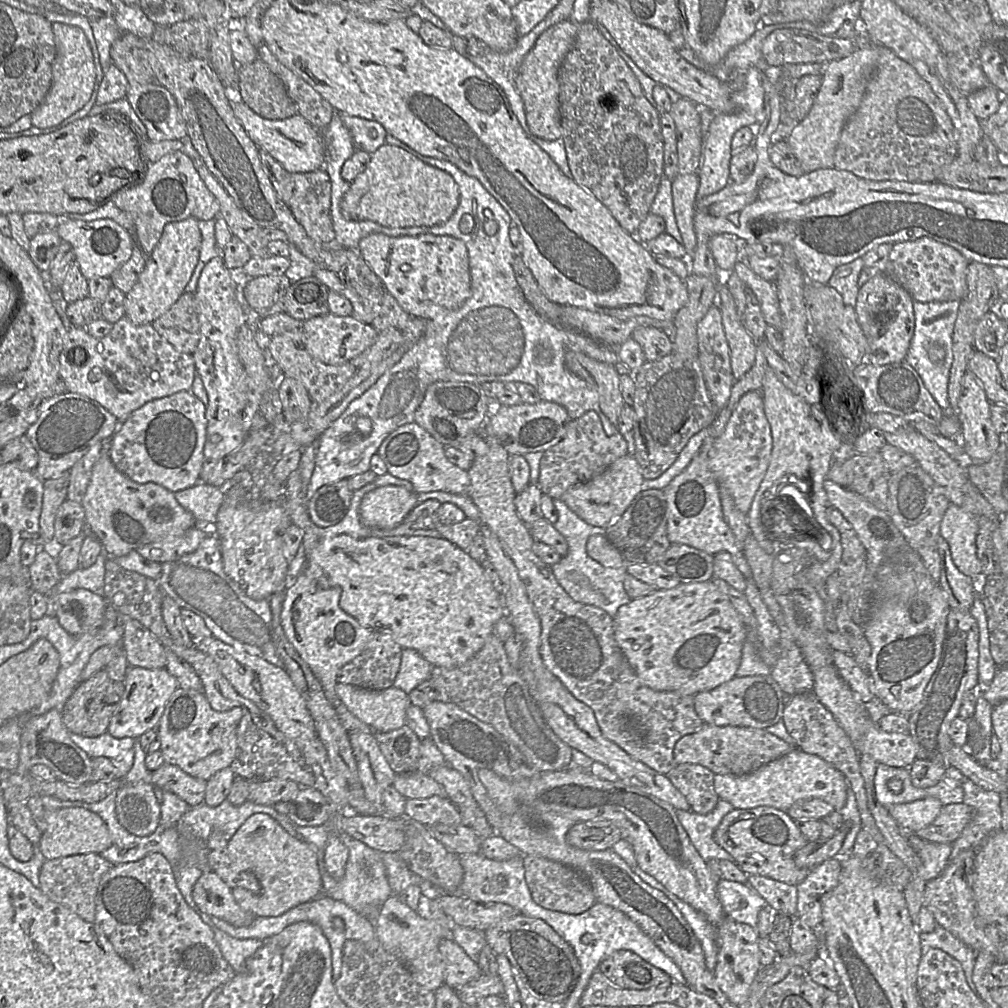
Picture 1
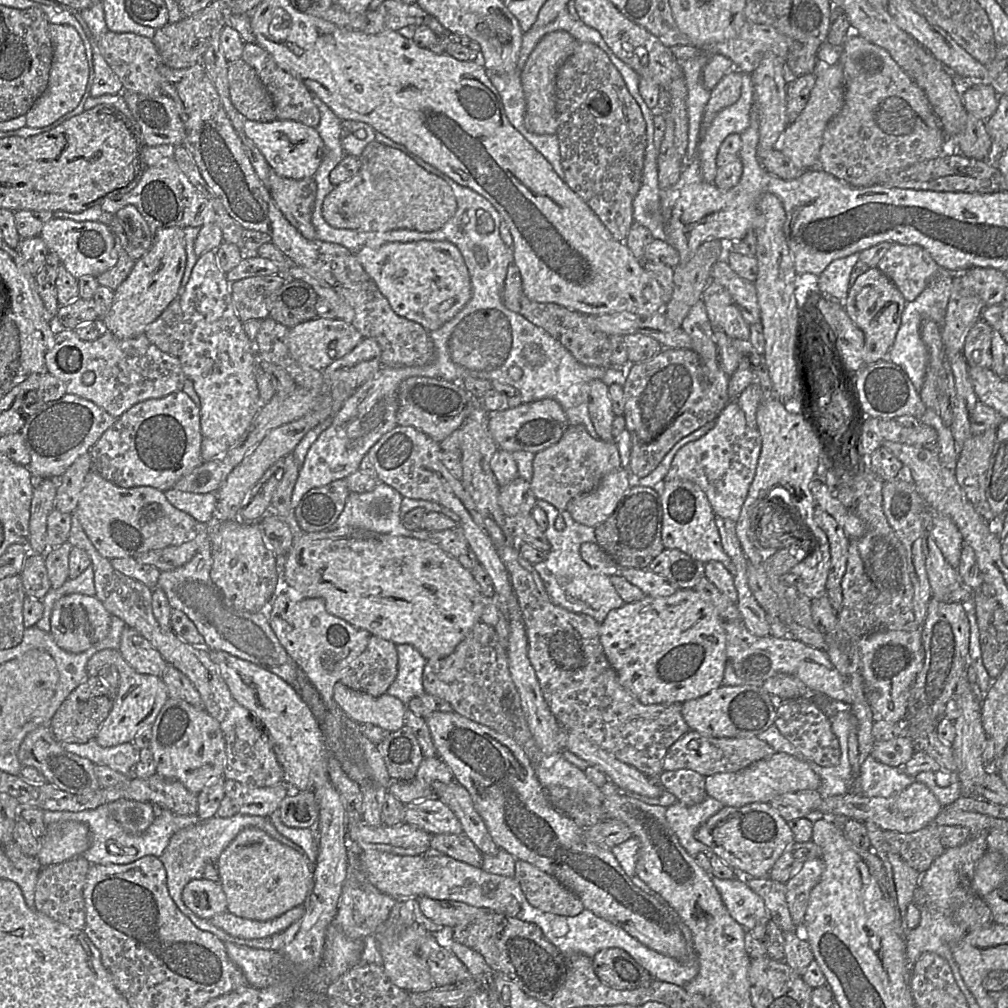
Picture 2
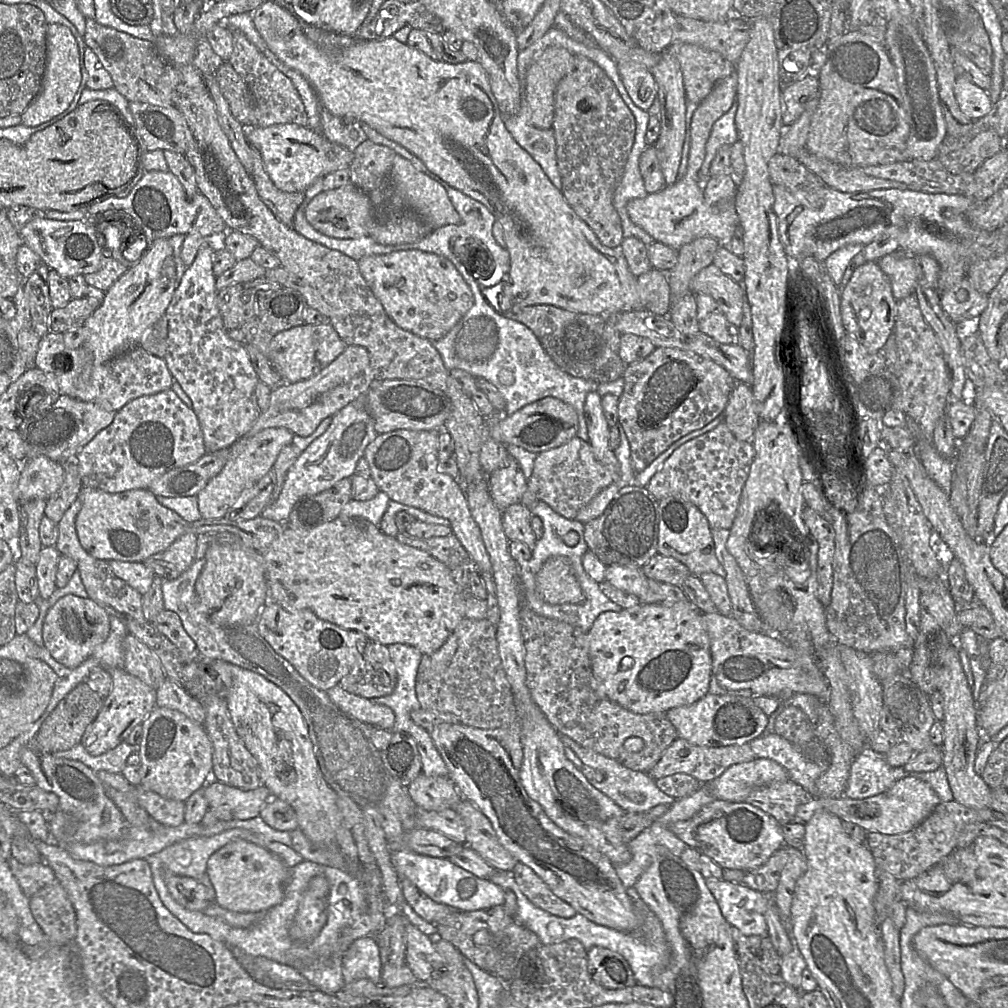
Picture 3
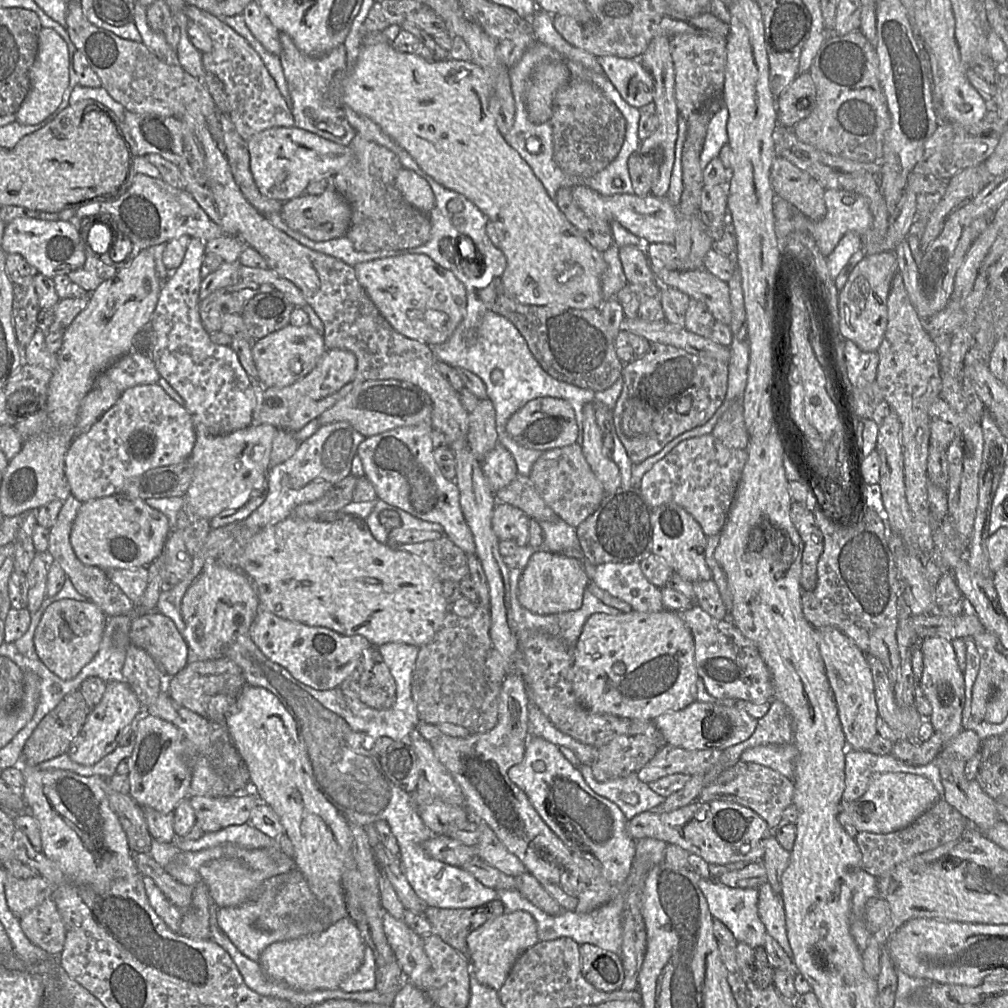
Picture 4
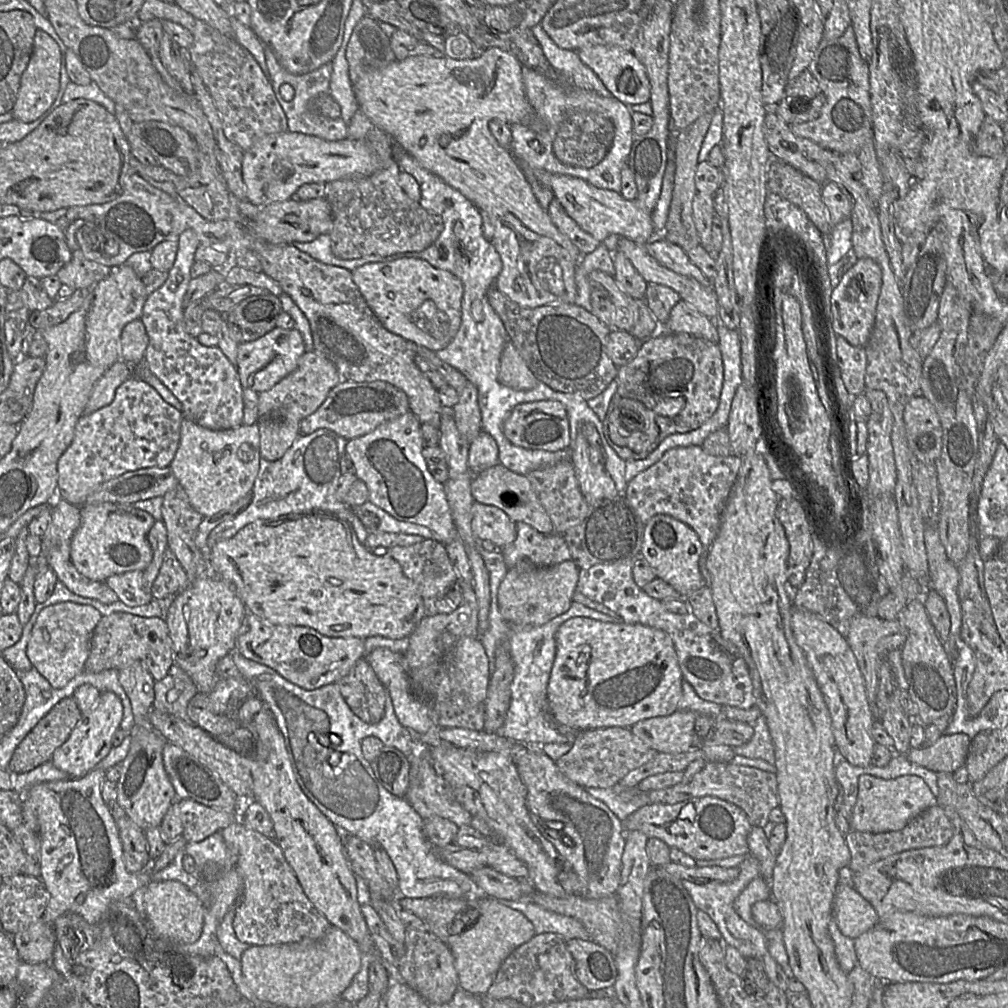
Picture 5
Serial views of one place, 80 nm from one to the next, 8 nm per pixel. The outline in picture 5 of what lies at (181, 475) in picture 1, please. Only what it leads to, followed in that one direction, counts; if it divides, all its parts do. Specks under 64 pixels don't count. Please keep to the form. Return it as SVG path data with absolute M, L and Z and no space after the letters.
M129 377L117 388L112 403L79 418L73 439L57 463L57 497L82 506L92 492L113 478L140 469L168 467L179 447L183 419L183 413L164 401L152 386L136 377Z

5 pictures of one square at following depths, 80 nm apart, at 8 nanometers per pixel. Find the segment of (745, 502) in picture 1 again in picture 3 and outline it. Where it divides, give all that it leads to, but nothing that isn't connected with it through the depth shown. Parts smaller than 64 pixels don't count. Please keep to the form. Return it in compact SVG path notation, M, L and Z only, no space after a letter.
M722 421L713 430L678 447L646 488L659 501L669 496L680 496L692 502L706 516L712 530L730 529L754 456L752 442L737 440Z

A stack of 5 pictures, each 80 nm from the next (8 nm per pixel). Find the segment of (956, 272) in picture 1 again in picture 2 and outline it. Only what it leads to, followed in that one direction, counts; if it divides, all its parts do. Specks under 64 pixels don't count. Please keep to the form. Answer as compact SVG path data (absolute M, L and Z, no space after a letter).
M894 243L877 265L907 302L915 300L941 268L919 245Z

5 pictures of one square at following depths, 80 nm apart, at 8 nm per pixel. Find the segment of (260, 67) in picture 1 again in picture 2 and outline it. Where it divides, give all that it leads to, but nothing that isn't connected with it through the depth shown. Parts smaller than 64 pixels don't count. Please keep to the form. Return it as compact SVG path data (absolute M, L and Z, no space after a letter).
M241 59L230 61L228 82L231 103L246 119L258 122L277 119L273 99L254 68Z

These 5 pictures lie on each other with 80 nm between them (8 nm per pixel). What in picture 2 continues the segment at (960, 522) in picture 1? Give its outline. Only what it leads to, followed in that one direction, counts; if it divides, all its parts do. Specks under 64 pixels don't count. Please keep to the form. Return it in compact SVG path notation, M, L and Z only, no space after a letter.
M933 515L931 535L945 559L956 569L964 546L958 527L950 518Z

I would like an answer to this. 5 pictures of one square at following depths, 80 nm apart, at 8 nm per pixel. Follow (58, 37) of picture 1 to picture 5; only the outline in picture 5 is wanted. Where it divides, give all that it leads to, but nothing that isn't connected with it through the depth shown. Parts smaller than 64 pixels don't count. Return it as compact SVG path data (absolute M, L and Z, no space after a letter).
M37 30L29 63L22 74L20 89L11 113L22 122L32 122L42 116L55 101L60 89L62 51L59 44L43 30Z

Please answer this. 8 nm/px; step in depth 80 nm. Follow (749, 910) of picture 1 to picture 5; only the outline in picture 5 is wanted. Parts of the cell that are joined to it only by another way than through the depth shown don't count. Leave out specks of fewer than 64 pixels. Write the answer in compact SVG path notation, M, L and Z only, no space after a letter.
M749 855L739 866L738 877L731 882L710 882L698 884L683 881L699 911L706 913L717 925L722 941L727 947L736 948L746 959L762 959L763 956L770 955L768 940L762 932L762 928L757 928L744 921L734 909L734 901L741 892L760 875L760 863L757 858Z

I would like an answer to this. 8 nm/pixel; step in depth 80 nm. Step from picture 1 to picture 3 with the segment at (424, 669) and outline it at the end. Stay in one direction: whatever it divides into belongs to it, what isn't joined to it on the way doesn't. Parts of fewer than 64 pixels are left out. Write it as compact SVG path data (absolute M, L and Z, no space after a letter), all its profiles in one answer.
M401 643L390 644L387 647L390 657L395 664L397 683L390 695L373 701L378 704L386 705L393 710L395 714L395 723L392 729L389 730L392 734L398 732L409 732L409 722L412 721L411 714L413 711L420 708L416 695L416 677L423 654L417 648Z

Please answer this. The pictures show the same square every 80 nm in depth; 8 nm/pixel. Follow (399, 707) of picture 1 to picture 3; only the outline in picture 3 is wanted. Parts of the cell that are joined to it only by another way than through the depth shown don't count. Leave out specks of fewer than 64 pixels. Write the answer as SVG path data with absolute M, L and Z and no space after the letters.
M340 683L328 690L327 694L341 710L360 722L384 730L391 730L395 723L395 714L390 707L349 693Z

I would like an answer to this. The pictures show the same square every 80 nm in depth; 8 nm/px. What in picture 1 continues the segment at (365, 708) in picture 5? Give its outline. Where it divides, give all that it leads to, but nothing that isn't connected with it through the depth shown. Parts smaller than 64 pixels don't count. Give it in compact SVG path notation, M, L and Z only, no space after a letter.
M373 632L363 651L338 672L338 682L372 690L391 687L401 664L402 647L391 635Z

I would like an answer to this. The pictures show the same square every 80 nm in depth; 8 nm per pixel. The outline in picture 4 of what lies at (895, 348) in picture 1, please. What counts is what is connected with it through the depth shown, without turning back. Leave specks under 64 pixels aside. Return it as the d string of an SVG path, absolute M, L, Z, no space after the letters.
M893 251L866 255L852 269L845 285L838 292L840 332L862 351L876 351L883 340L888 321L887 298L897 271L897 259Z

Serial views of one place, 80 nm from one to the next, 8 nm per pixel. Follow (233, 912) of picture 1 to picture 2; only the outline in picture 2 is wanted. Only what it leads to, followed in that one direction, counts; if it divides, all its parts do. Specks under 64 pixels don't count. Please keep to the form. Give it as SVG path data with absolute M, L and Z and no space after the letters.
M191 880L182 891L182 899L190 910L207 919L227 911L226 895L218 881Z

